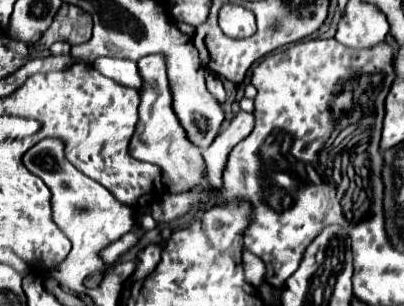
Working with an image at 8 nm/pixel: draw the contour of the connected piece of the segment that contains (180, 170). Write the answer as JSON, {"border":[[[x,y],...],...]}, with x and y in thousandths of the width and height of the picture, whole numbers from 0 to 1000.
{"border":[[[371,176],[342,196],[342,222],[351,242],[351,261],[361,268],[361,294],[347,301],[347,392],[332,431],[332,451],[322,464],[322,503],[337,523],[371,529],[401,556],[401,595],[411,601],[421,634],[450,634],[465,621],[480,621],[495,608],[495,588],[505,575],[505,523],[490,477],[480,477],[441,399],[431,359],[426,359],[426,307],[416,288],[411,255],[411,203],[401,176]]]}

